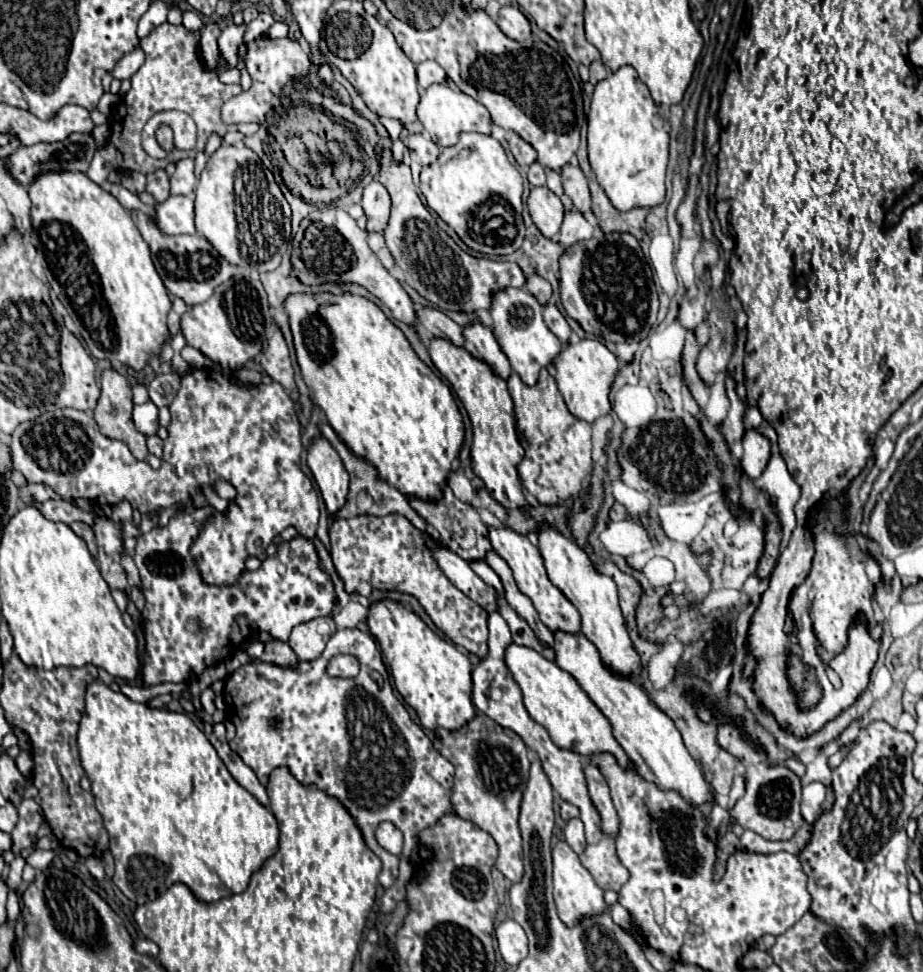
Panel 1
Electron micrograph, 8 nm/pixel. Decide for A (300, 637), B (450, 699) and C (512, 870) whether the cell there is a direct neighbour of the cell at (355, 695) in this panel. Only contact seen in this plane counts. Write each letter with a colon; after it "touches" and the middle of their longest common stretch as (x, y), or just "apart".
A: touches (322, 651)
B: touches (386, 666)
C: touches (453, 772)

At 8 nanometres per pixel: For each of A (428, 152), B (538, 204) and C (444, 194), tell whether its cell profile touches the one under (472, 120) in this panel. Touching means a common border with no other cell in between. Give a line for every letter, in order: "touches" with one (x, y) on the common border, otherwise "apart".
A: touches (433, 140)
B: apart
C: touches (468, 132)

